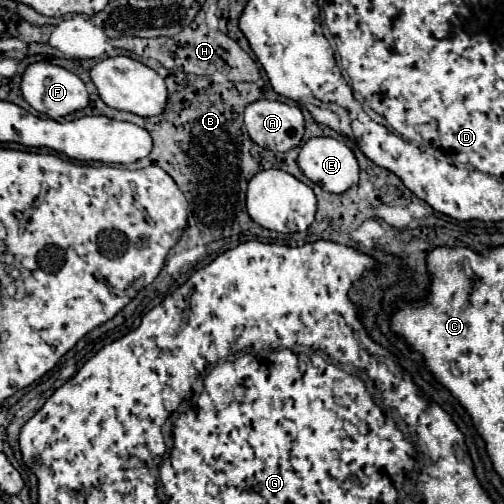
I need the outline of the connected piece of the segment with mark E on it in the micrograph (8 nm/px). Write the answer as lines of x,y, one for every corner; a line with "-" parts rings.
333,137
305,141
297,163
313,183
329,193
343,193
359,181
359,165
353,151

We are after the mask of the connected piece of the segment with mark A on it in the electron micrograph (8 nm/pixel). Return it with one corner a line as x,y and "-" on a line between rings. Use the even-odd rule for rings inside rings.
255,101
245,107
245,127
259,147
269,151
289,151
301,143
303,113
297,105

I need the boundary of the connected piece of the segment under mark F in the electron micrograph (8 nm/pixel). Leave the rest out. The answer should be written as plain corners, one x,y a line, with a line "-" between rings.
33,63
25,69
23,73
23,81
21,81
21,91
25,101
39,113
49,115
51,119
59,119
65,117
69,113
81,111
89,105
89,93
85,83
71,71
51,65
51,63

